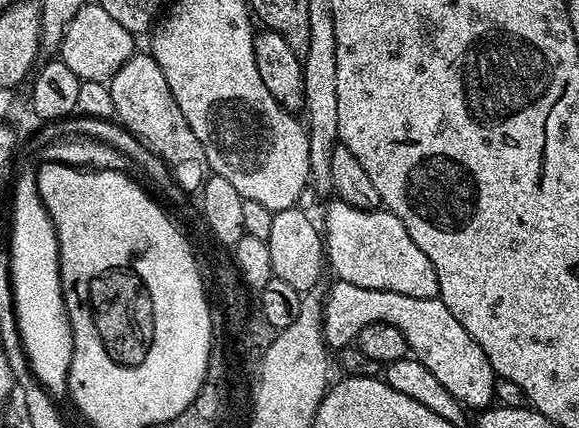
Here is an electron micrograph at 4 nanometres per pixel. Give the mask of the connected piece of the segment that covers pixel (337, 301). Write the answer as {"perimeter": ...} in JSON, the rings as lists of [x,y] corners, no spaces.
{"perimeter":[[[336,280],[324,297],[324,343],[337,350],[351,345],[360,331],[371,324],[385,324],[402,330],[409,353],[426,366],[442,382],[446,390],[465,409],[483,410],[493,403],[498,377],[490,366],[490,358],[482,354],[482,346],[466,334],[466,326],[446,310],[440,299],[410,298],[410,294],[394,294],[394,290],[370,290],[354,286],[354,282]]]}

